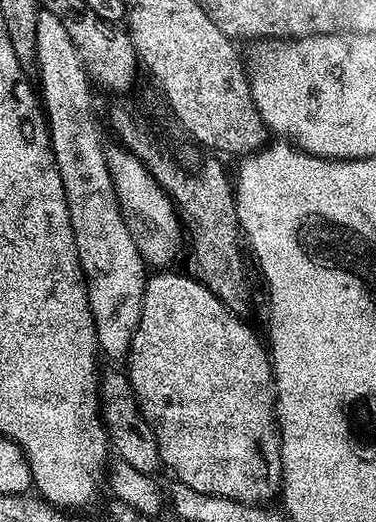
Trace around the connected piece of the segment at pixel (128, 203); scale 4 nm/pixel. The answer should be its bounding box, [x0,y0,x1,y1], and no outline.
[107,149,185,267]

